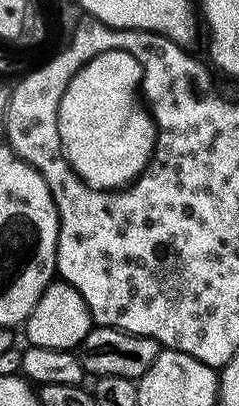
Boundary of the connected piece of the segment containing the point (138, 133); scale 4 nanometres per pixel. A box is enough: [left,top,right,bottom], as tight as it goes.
[62,54,152,186]

